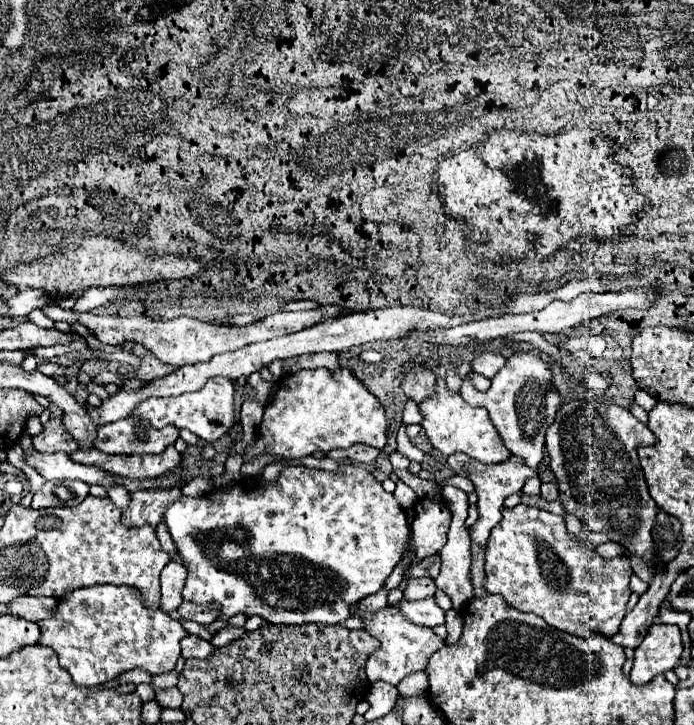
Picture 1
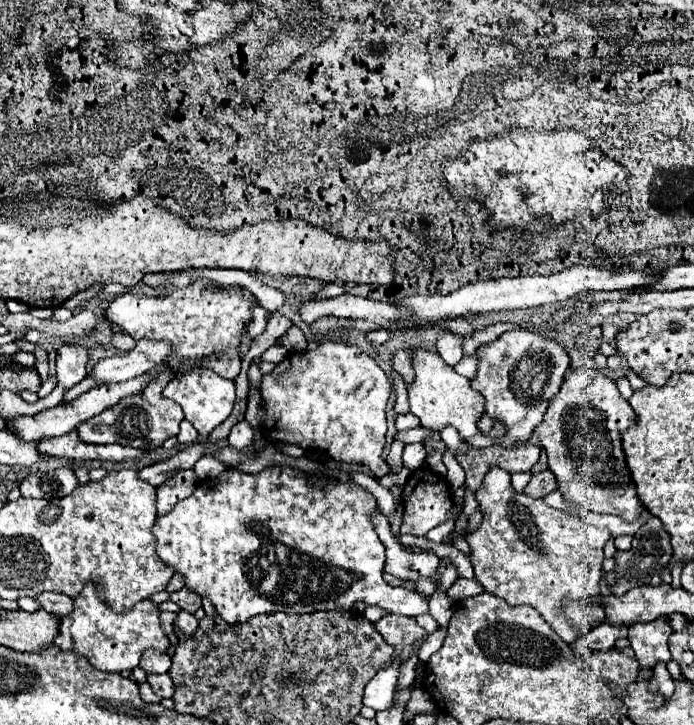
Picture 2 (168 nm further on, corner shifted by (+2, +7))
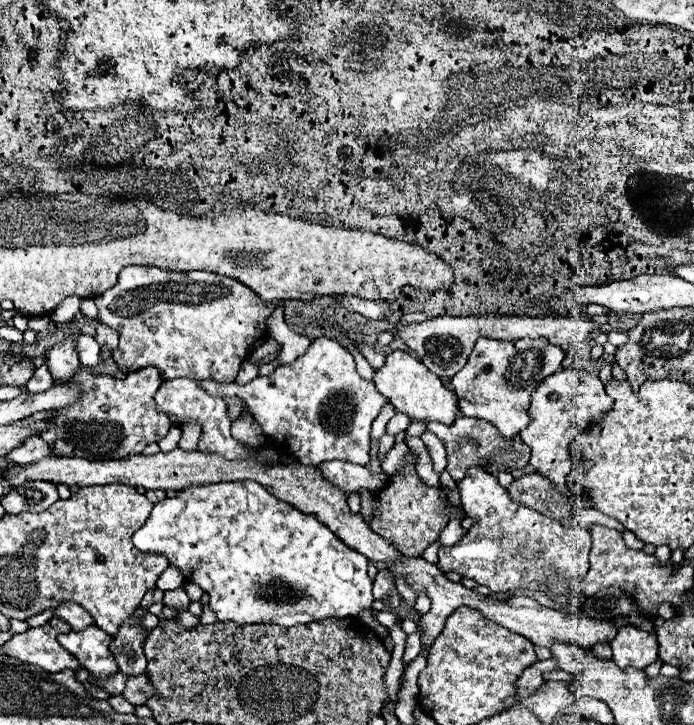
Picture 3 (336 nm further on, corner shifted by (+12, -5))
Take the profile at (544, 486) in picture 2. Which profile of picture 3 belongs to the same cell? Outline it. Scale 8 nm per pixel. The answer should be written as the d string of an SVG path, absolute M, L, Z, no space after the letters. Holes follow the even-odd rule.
M538 472L516 478L506 488L506 492L514 502L524 504L552 520L560 520L570 514L568 498L562 492L558 492L554 488L554 484L546 480L546 476L542 476Z

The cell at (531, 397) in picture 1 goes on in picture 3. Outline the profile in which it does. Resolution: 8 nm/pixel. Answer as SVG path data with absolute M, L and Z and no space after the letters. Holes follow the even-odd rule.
M480 338L466 366L452 378L462 414L492 422L506 438L518 436L530 420L528 406L532 392L546 376L562 368L562 358L562 348L548 344L544 338L524 338L518 342Z

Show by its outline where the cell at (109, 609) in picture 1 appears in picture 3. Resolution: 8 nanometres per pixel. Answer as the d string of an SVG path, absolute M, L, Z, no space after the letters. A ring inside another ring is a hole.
M98 626L84 628L80 632L60 634L58 642L78 658L78 662L96 676L110 676L118 672L118 666L108 650L108 644L112 642L112 636L108 636Z

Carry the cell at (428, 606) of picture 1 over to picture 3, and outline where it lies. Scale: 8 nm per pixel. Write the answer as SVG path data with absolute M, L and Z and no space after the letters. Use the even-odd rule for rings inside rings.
M216 482L216 484L208 484L208 486L188 486L180 492L176 492L170 498L160 500L152 514L148 516L148 520L144 522L144 526L134 534L134 546L142 552L160 552L166 554L170 564L178 566L180 572L184 574L186 580L198 584L204 592L210 594L210 606L216 612L220 622L228 622L234 620L238 624L258 624L258 622L270 622L270 624L280 624L280 626L296 626L296 624L308 624L314 620L324 620L330 616L336 618L348 618L348 616L358 616L362 610L372 606L372 580L368 578L368 558L362 556L360 552L348 548L338 536L332 534L332 530L328 530L322 522L318 522L312 514L300 514L294 506L272 498L270 492L266 492L264 488L260 488L260 484L256 482Z

